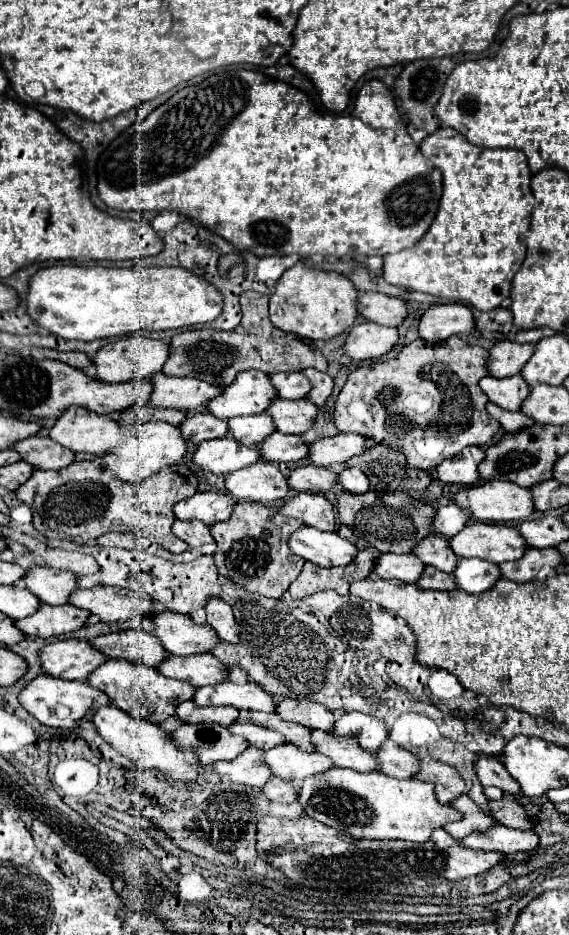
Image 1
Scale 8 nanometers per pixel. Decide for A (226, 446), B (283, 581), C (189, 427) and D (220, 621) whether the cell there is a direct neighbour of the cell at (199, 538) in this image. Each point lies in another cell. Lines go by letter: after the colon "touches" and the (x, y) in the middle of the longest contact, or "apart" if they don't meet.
A: apart
B: touches (211, 534)
C: apart
D: apart

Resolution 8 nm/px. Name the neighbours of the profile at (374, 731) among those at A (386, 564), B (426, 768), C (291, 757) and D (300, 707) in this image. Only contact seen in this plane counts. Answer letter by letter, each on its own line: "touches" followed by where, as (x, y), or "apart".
A: apart
B: apart
C: apart
D: touches (333, 723)

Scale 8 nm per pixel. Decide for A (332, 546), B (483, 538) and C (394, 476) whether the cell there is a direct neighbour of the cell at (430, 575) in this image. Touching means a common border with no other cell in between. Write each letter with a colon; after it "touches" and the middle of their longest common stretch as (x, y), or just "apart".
A: apart
B: apart
C: apart

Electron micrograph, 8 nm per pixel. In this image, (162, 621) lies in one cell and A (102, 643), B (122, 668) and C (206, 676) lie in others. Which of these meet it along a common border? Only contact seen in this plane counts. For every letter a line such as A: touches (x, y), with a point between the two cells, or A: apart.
A: touches (159, 642)
B: apart
C: touches (188, 654)

